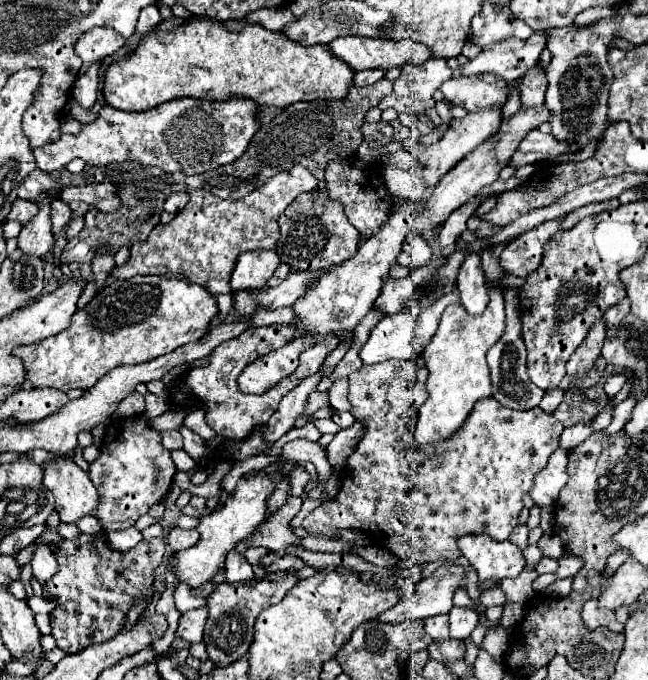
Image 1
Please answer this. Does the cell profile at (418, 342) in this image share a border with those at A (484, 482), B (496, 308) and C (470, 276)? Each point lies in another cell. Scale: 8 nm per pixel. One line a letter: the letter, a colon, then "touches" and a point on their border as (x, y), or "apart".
A: touches (386, 360)
B: touches (438, 325)
C: touches (459, 294)

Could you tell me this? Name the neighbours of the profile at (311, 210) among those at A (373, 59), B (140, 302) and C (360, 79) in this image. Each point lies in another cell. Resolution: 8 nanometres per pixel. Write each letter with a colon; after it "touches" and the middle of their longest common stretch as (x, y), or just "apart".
A: apart
B: apart
C: apart

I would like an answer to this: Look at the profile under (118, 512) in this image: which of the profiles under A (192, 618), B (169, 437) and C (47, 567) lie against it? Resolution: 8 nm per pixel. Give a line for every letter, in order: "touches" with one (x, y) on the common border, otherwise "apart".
A: apart
B: touches (163, 443)
C: apart

